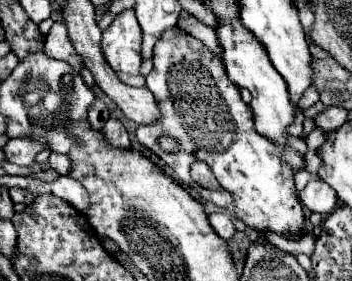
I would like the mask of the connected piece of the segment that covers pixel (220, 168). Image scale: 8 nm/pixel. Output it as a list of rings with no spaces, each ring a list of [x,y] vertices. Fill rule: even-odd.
[[[169,29],[155,43],[153,71],[147,75],[147,87],[155,95],[155,99],[161,107],[161,119],[157,123],[137,127],[137,141],[141,145],[149,147],[157,157],[161,157],[175,171],[175,175],[181,183],[191,185],[189,169],[195,161],[203,161],[209,165],[209,169],[217,177],[223,191],[207,191],[199,185],[191,185],[199,193],[199,197],[227,209],[229,213],[233,213],[235,217],[245,221],[249,227],[255,227],[261,233],[265,233],[267,229],[271,229],[279,235],[285,235],[289,231],[303,231],[305,219],[303,219],[303,209],[301,209],[301,203],[297,199],[295,185],[293,185],[293,169],[281,159],[281,153],[283,153],[281,147],[255,131],[253,113],[251,113],[249,105],[243,103],[239,89],[233,83],[229,83],[229,79],[225,75],[225,67],[215,53],[211,53],[195,37]],[[161,135],[173,137],[179,143],[179,147],[175,151],[161,149],[161,145],[159,145]]]

